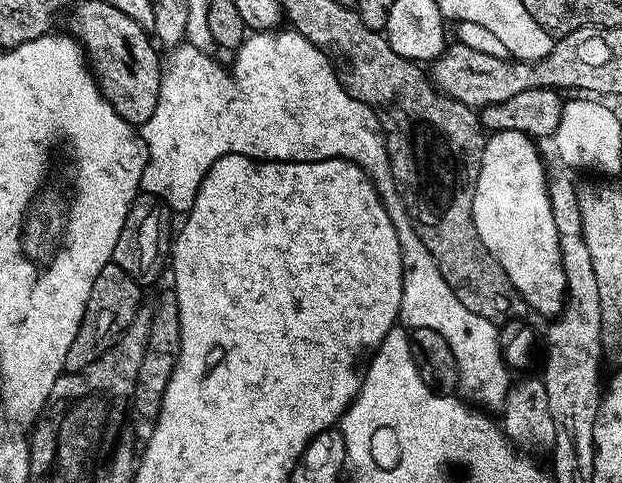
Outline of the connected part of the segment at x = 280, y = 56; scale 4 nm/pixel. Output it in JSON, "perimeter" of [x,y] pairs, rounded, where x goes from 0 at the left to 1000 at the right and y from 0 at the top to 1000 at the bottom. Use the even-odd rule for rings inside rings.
{"perimeter":[[[442,58],[437,62],[404,68],[375,114],[375,120],[378,120],[376,130],[370,137],[370,147],[363,147],[347,122],[336,120],[336,110],[322,106],[315,101],[314,95],[304,91],[281,95],[268,110],[273,114],[265,114],[260,141],[260,164],[257,166],[257,199],[251,207],[251,232],[244,232],[244,240],[238,240],[235,255],[225,263],[228,296],[235,302],[235,325],[238,329],[227,364],[225,389],[233,395],[233,400],[248,402],[254,408],[268,437],[280,441],[281,435],[281,439],[286,441],[286,447],[293,447],[297,445],[301,435],[309,431],[309,422],[315,414],[315,398],[322,389],[328,364],[341,348],[341,340],[347,340],[347,331],[354,331],[360,323],[384,317],[384,311],[392,323],[431,335],[513,335],[514,331],[527,331],[529,327],[551,327],[561,335],[571,335],[571,340],[600,373],[601,387],[608,391],[608,400],[614,406],[617,431],[624,439],[630,464],[637,472],[637,497],[643,505],[643,530],[646,532],[646,611],[643,613],[643,638],[640,640],[640,667],[653,679],[674,675],[675,679],[695,679],[695,687],[707,687],[707,696],[714,696],[714,704],[720,704],[720,720],[727,720],[727,737],[733,737],[736,807],[740,810],[741,822],[748,826],[751,834],[760,836],[764,843],[780,845],[788,853],[799,851],[807,834],[812,832],[814,816],[820,810],[823,797],[823,774],[814,756],[810,716],[804,706],[804,700],[801,708],[802,677],[785,663],[778,663],[778,654],[765,654],[759,646],[752,646],[752,638],[746,638],[746,629],[740,629],[740,621],[733,621],[733,613],[727,605],[727,596],[720,596],[714,571],[707,571],[707,555],[701,555],[701,538],[695,530],[695,522],[688,522],[688,513],[682,513],[682,497],[675,497],[675,489],[666,478],[664,455],[659,453],[656,439],[650,431],[646,408],[640,404],[640,385],[633,379],[630,348],[627,346],[627,333],[624,331],[621,292],[614,280],[611,257],[598,232],[598,224],[592,224],[592,215],[572,207],[553,184],[547,174],[542,153],[537,149],[537,130],[526,120],[524,110],[521,110],[506,87],[497,87],[487,70],[481,70],[479,64],[471,58],[458,58],[460,62],[453,60],[455,58]],[[389,269],[402,271],[389,286]]]}

